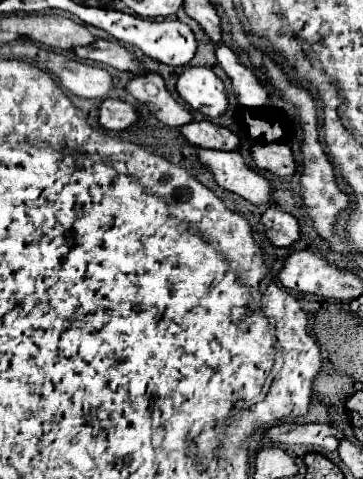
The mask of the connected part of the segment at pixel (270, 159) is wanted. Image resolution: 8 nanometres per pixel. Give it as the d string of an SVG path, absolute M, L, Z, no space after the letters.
M255 142L251 156L259 170L269 170L277 176L291 176L295 172L293 154L285 142Z

